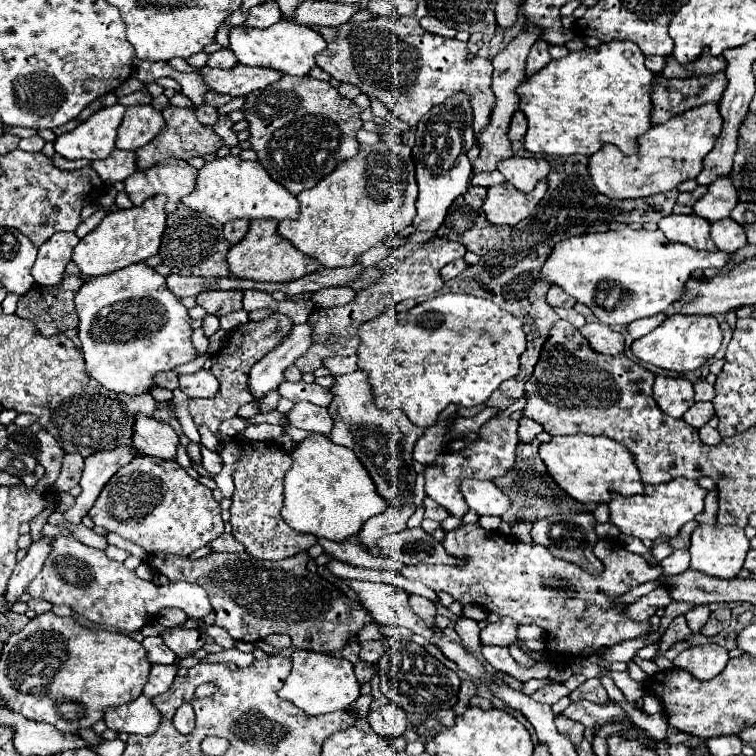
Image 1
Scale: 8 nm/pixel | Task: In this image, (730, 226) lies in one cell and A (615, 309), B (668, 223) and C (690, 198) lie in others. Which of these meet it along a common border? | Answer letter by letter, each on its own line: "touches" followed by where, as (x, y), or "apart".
A: touches (723, 251)
B: touches (711, 237)
C: apart

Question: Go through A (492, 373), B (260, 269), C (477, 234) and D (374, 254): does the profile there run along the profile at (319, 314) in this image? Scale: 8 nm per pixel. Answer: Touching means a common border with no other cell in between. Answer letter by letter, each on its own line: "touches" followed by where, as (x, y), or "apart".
A: touches (363, 323)
B: apart
C: touches (454, 241)
D: touches (383, 257)

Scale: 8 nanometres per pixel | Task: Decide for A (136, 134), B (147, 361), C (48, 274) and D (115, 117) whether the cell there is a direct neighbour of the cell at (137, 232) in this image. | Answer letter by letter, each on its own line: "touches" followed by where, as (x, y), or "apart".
A: apart
B: touches (117, 269)
C: touches (74, 248)
D: apart

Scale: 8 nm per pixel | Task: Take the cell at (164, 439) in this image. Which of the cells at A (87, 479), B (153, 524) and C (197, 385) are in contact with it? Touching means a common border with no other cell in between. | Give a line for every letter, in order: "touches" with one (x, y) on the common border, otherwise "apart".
A: touches (137, 448)
B: touches (158, 457)
C: apart

